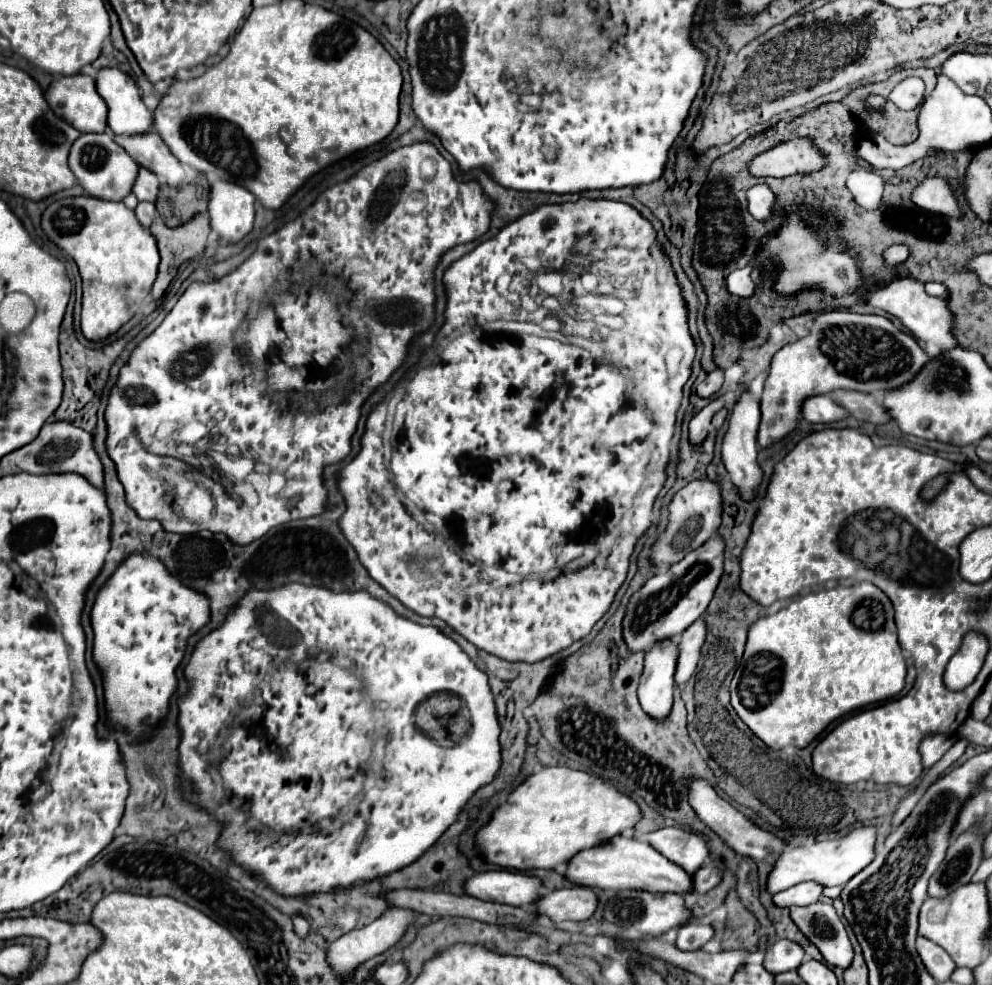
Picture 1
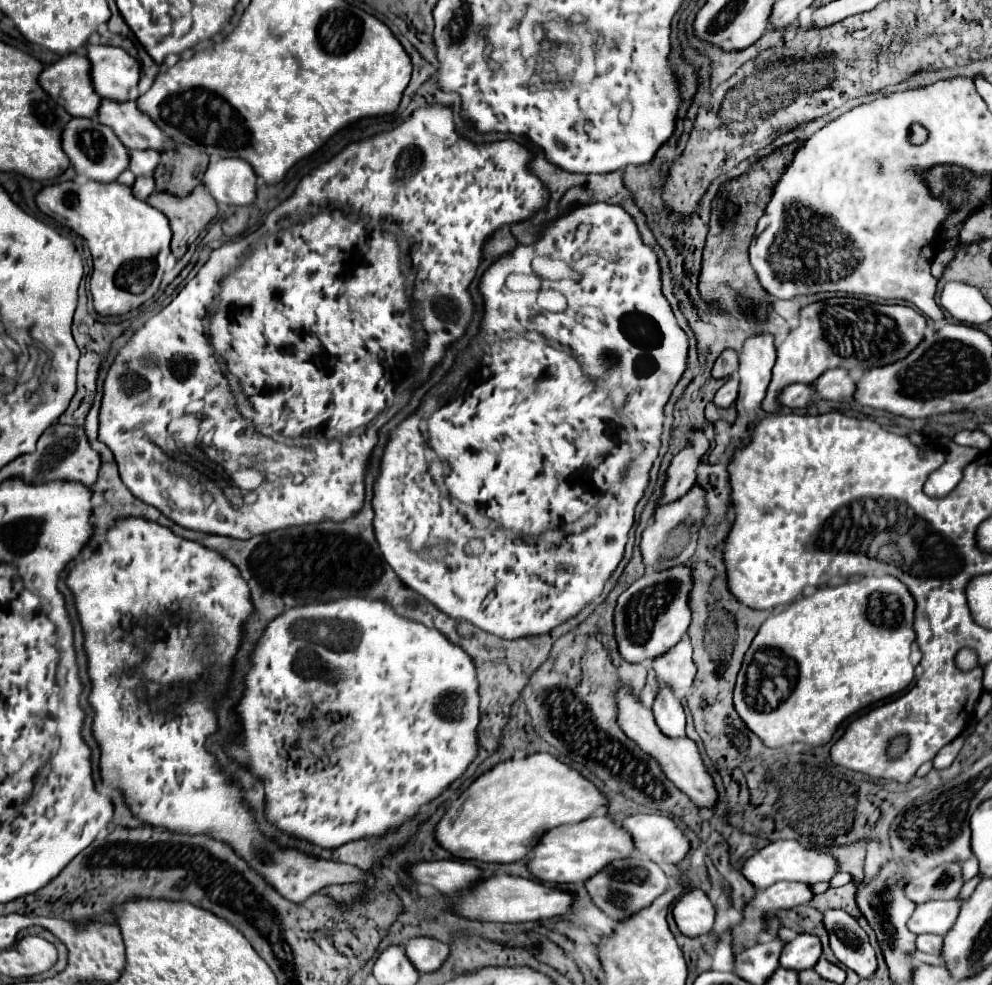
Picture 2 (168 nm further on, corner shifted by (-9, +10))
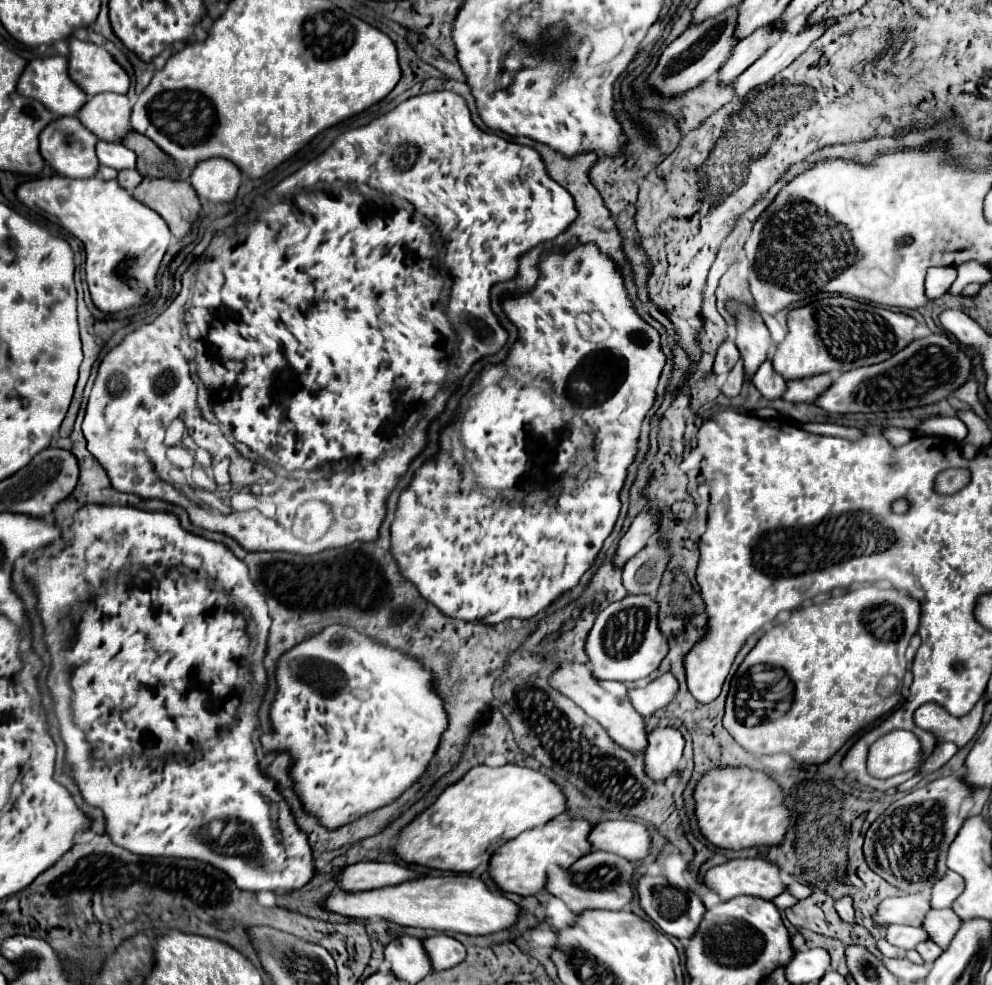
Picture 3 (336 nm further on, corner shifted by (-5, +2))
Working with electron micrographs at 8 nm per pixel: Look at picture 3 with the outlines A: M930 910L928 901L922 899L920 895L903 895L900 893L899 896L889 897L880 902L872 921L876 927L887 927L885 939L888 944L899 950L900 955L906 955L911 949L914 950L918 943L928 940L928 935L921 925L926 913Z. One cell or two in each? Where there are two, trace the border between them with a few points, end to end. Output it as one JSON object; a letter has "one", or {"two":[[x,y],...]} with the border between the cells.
{"A":{"two":[[920,926],[894,923],[887,927]]}}

